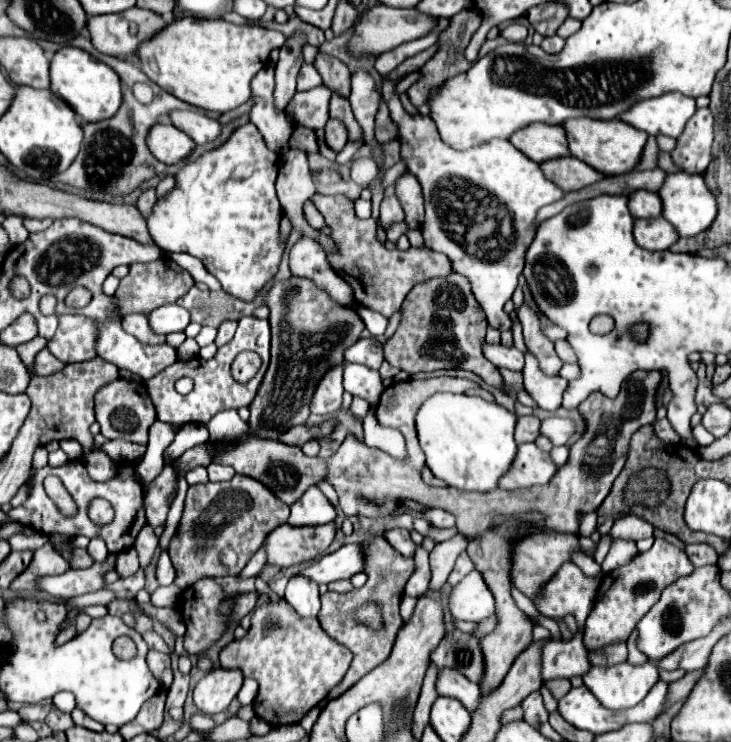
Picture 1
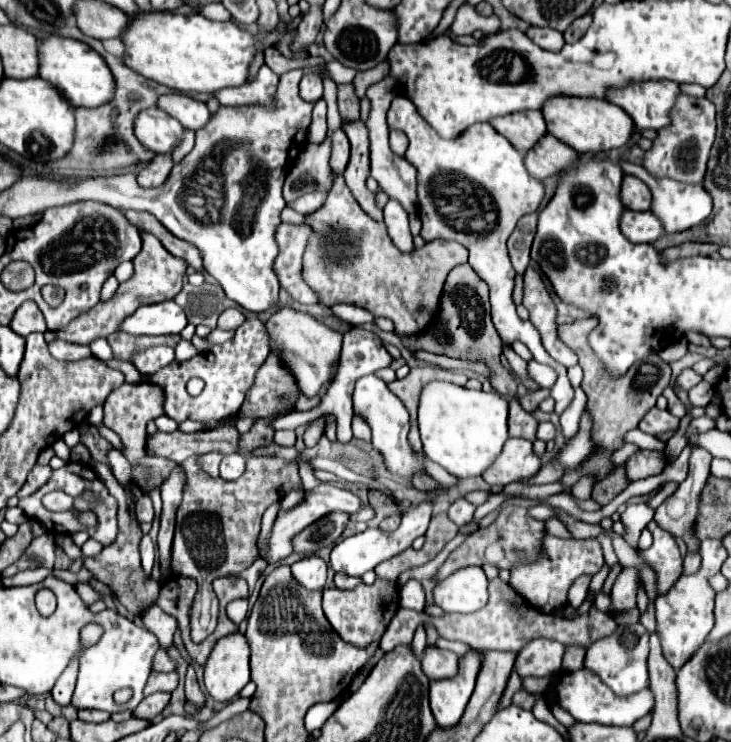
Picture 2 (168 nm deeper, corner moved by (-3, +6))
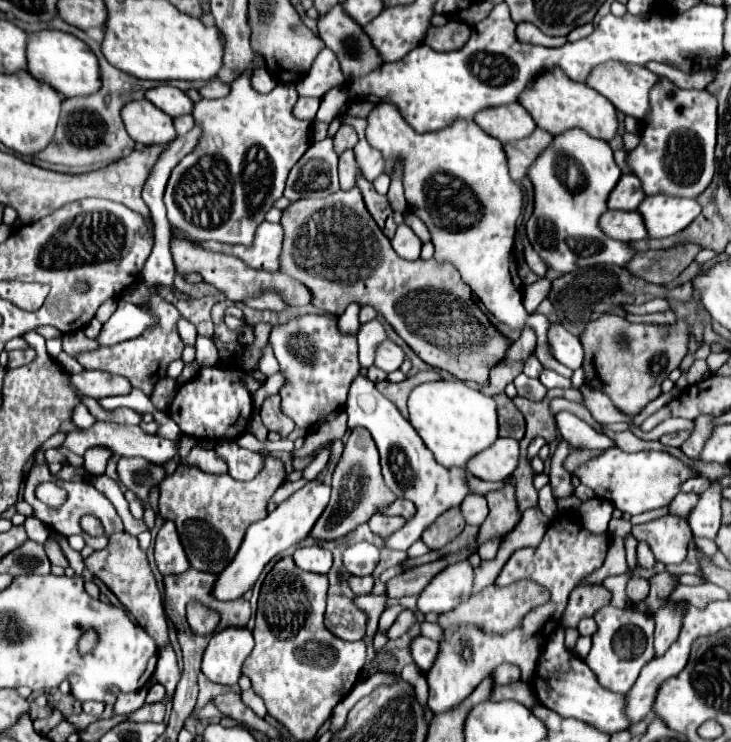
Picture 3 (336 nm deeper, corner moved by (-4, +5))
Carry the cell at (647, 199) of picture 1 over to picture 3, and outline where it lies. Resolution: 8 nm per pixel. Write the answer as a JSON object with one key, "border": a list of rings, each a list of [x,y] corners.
{"border":[[[624,173],[616,187],[612,189],[612,195],[608,197],[608,209],[622,209],[622,211],[636,211],[640,201],[644,199],[644,191],[640,187],[640,181],[632,173]]]}

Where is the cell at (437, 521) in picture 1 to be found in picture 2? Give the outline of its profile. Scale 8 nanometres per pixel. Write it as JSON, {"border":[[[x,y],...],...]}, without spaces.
{"border":[[[459,498],[459,500],[455,500],[455,502],[451,504],[447,516],[449,516],[457,526],[463,526],[463,524],[467,524],[467,522],[473,520],[473,512],[475,512],[475,506],[469,504],[467,500]]]}

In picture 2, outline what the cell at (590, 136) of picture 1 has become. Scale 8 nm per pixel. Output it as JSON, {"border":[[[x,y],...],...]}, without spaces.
{"border":[[[557,96],[545,102],[543,116],[547,120],[547,130],[563,144],[571,146],[581,154],[599,154],[599,152],[609,152],[613,148],[621,148],[629,142],[635,128],[631,116],[619,110],[619,106],[597,98]]]}

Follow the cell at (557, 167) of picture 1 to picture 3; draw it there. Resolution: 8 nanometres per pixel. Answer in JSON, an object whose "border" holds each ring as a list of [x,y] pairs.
{"border":[[[536,129],[532,131],[532,135],[528,135],[528,139],[518,139],[516,143],[502,145],[504,153],[508,155],[508,171],[514,181],[520,181],[522,177],[526,177],[528,167],[534,163],[538,153],[548,147],[550,141],[552,141],[552,135],[548,135],[548,131]]]}

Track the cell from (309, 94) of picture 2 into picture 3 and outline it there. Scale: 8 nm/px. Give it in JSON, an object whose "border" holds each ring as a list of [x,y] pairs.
{"border":[[[300,97],[292,109],[292,115],[296,119],[304,119],[304,121],[314,121],[316,117],[316,111],[318,111],[318,105],[320,101],[318,99],[306,99],[306,97]]]}

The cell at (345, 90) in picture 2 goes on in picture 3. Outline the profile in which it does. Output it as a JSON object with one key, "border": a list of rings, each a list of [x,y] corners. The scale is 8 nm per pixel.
{"border":[[[340,127],[338,133],[334,135],[334,151],[338,155],[342,155],[346,149],[354,149],[354,145],[358,143],[358,137],[356,137],[356,131],[352,127]]]}

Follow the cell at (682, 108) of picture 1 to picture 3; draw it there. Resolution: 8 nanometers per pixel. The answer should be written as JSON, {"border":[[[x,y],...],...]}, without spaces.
{"border":[[[606,63],[604,67],[596,67],[596,71],[592,71],[586,85],[592,87],[594,91],[598,91],[600,95],[604,95],[624,115],[642,119],[650,109],[648,107],[648,93],[656,81],[658,81],[658,75],[650,73],[646,67],[632,67],[628,63]]]}

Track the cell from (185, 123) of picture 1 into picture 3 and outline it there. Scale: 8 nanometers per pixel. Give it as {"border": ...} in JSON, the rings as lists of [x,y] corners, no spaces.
{"border":[[[166,83],[148,89],[146,99],[152,101],[158,109],[162,109],[170,117],[180,117],[180,115],[192,113],[192,101],[184,95],[184,91],[180,91],[178,87],[166,85]]]}

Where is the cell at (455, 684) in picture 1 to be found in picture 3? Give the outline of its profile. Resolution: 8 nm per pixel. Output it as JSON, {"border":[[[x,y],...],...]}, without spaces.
{"border":[[[418,635],[410,641],[410,655],[414,659],[414,663],[420,667],[420,671],[428,671],[428,667],[432,667],[436,655],[438,655],[438,645],[436,641]]]}

